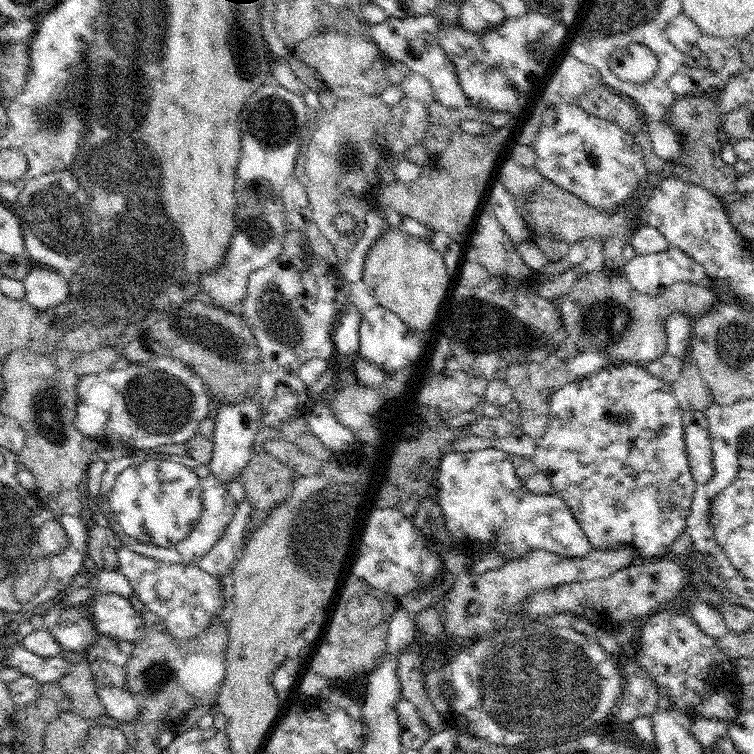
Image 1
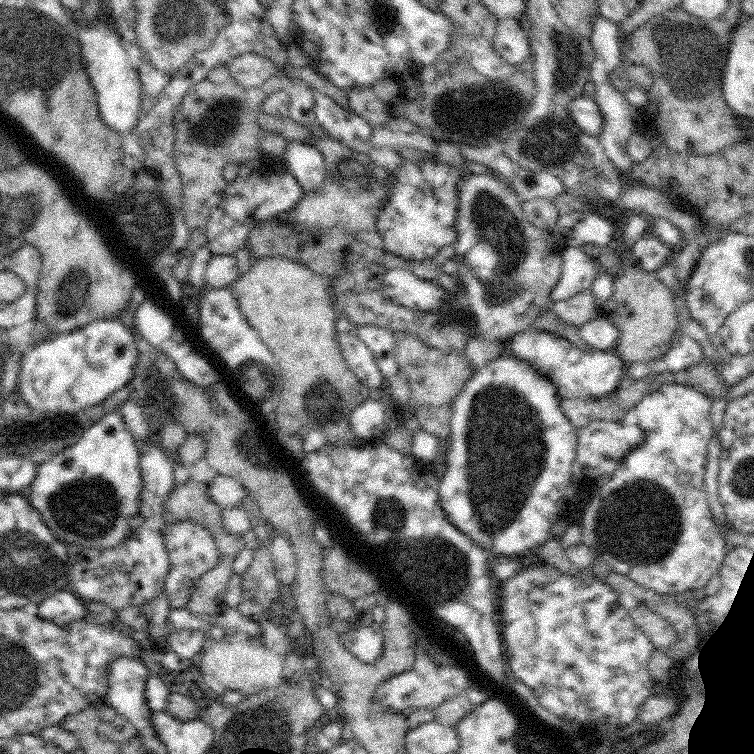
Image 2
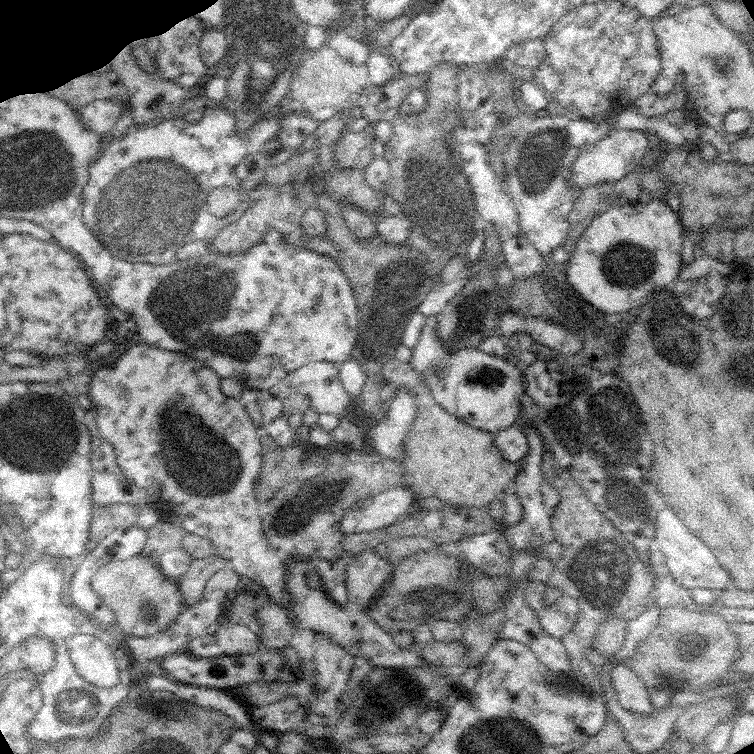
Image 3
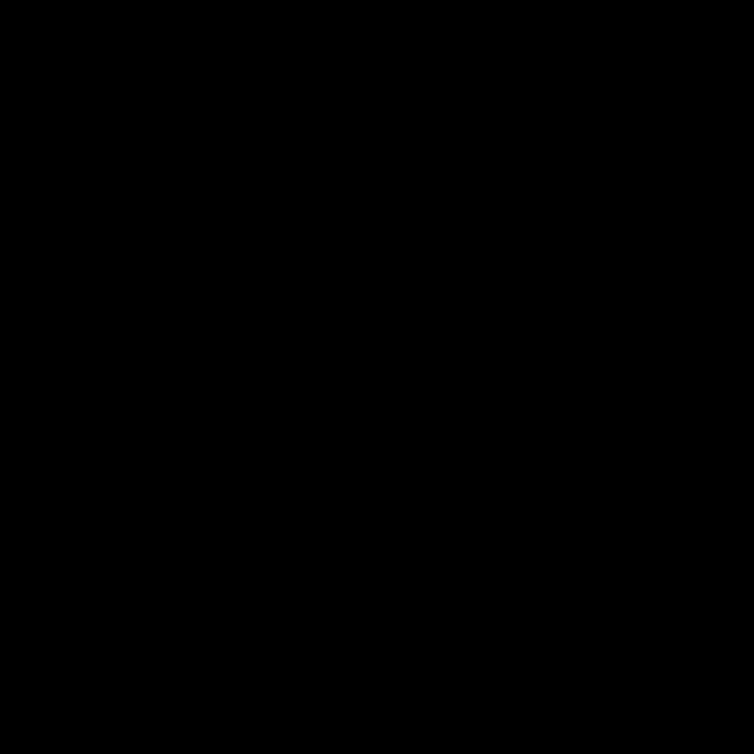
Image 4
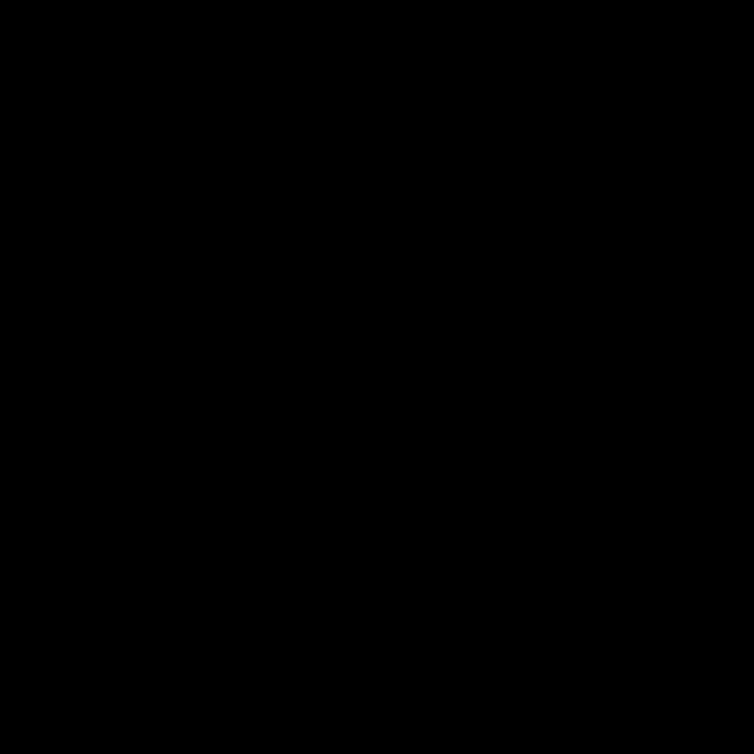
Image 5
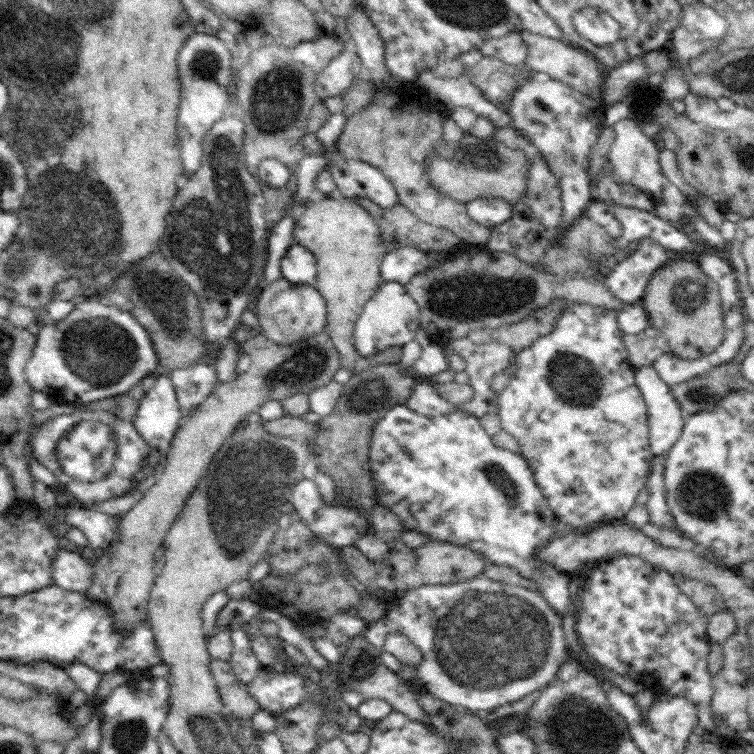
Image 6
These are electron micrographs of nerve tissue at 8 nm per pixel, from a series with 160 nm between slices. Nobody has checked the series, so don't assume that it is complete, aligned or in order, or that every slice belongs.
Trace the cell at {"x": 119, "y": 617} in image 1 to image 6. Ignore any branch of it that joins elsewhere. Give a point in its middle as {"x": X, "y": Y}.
{"x": 71, "y": 573}

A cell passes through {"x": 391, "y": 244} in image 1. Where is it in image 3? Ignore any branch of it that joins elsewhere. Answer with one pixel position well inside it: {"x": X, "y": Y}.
{"x": 444, "y": 459}

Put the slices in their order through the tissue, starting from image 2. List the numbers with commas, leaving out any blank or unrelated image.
2, 3, 6, 1

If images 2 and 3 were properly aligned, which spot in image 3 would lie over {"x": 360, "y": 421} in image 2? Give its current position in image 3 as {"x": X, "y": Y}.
{"x": 325, "y": 395}

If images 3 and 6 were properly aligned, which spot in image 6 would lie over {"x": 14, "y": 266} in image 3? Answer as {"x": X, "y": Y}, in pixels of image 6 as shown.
{"x": 636, "y": 655}

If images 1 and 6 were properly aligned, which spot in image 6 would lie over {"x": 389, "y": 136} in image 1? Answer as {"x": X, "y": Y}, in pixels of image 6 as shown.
{"x": 317, "y": 82}

